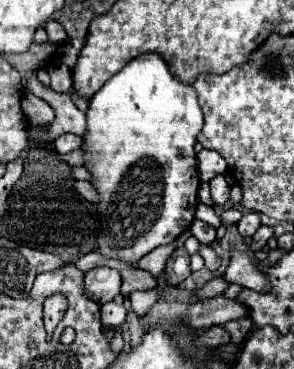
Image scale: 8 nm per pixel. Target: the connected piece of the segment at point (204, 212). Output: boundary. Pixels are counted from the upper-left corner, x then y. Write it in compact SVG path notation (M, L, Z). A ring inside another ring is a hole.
M198 203L198 205L196 206L195 218L208 223L215 229L218 229L218 227L220 227L220 225L222 224L221 217L216 215L211 207L208 207L202 203Z

